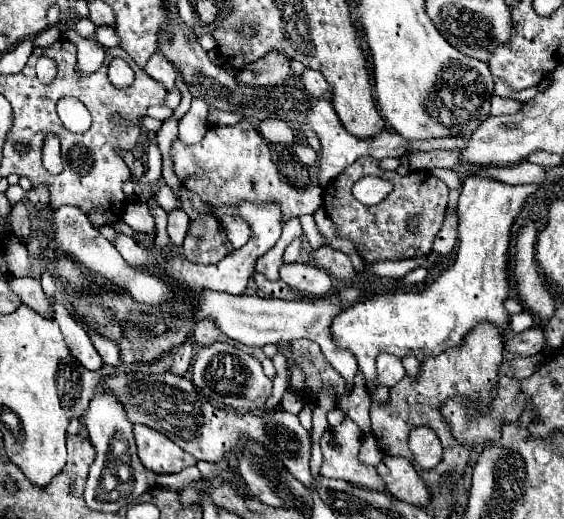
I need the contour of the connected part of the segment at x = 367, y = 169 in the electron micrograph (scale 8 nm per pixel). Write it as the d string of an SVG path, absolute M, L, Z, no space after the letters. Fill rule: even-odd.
M361 157L359 161L353 163L353 167L343 171L339 177L335 177L335 181L331 181L325 187L323 207L329 219L333 221L337 235L353 241L357 253L363 257L365 263L385 261L385 259L401 261L411 257L423 257L431 251L433 239L441 229L447 211L447 193L449 193L447 185L426 171L415 171L401 176L395 171L381 171L377 167L377 161L371 157ZM365 175L375 175L385 181L395 181L393 191L379 205L357 203L357 199L351 193L353 183ZM407 221L415 221L417 225L415 231L409 231Z

